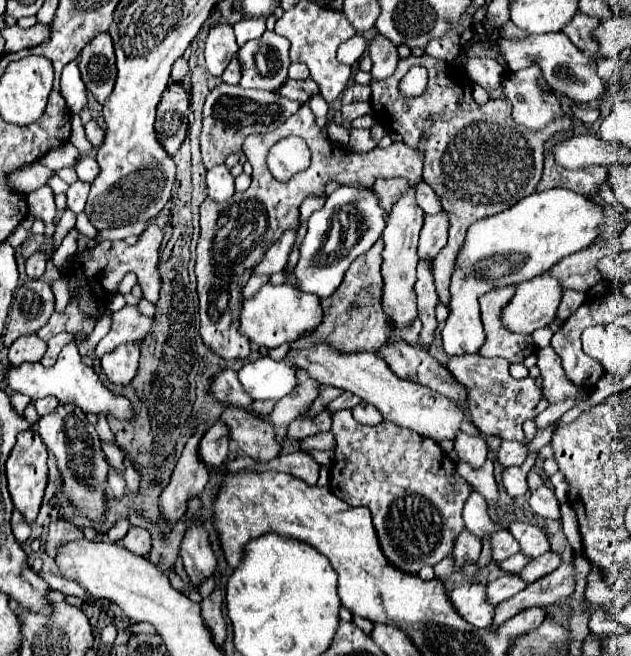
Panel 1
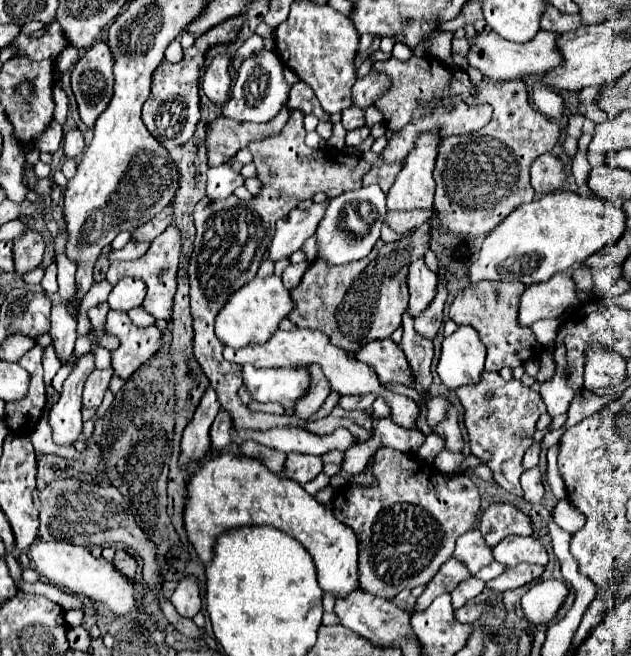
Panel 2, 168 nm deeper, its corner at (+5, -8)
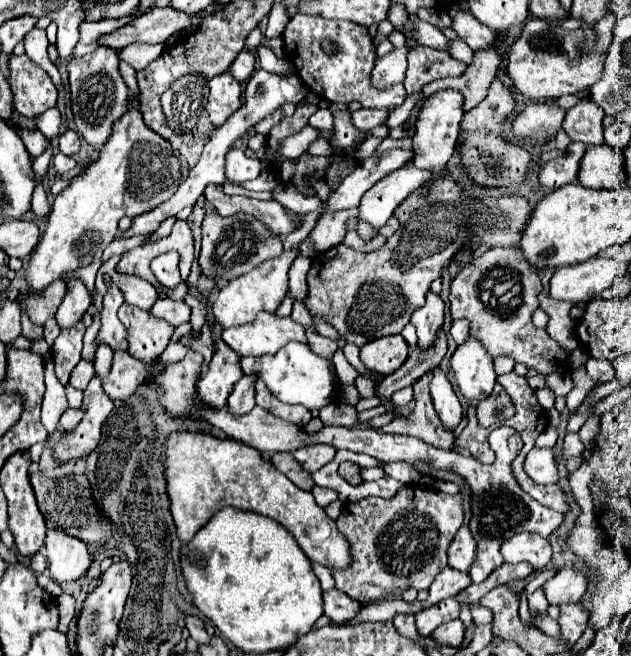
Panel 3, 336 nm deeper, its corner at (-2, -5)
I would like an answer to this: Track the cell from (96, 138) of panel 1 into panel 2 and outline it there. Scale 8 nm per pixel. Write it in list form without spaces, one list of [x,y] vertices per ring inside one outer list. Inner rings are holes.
[[[77,128],[73,130],[67,130],[65,136],[63,136],[63,154],[67,158],[79,158],[83,154],[83,136]]]

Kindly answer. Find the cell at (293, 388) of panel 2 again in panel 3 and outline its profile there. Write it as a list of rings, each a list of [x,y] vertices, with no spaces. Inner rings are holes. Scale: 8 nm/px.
[[[288,343],[276,355],[262,355],[262,357],[240,357],[240,367],[246,377],[256,377],[266,383],[266,387],[284,403],[298,403],[312,409],[322,409],[332,401],[332,373],[330,363],[320,359],[310,351],[304,343]]]

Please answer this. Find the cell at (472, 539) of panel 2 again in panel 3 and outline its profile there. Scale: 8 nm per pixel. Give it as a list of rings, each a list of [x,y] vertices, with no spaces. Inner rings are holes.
[[[468,525],[460,527],[456,539],[448,549],[448,565],[458,571],[468,571],[476,559],[476,539],[472,537]]]

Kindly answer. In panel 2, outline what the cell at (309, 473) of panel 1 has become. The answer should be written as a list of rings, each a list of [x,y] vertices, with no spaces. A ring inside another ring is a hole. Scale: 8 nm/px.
[[[289,454],[283,476],[305,484],[313,480],[323,470],[323,460],[319,456],[307,456],[307,454]]]

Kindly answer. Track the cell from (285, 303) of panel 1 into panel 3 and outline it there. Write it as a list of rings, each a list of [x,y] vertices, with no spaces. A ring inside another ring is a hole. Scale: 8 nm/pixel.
[[[292,249],[288,253],[282,253],[276,259],[260,263],[260,267],[252,269],[248,275],[242,275],[240,279],[234,279],[228,283],[228,287],[220,289],[214,299],[214,317],[216,321],[228,329],[228,327],[240,327],[246,323],[254,323],[256,315],[260,311],[276,313],[282,299],[288,295],[288,267],[296,259],[298,249]]]

